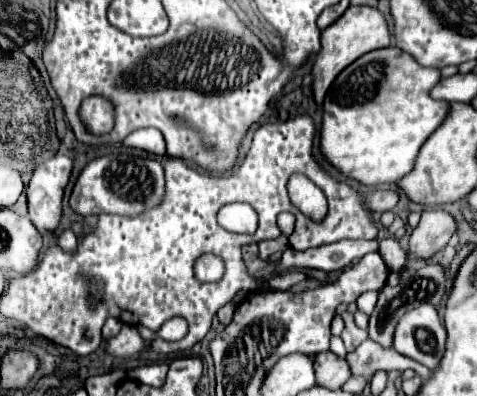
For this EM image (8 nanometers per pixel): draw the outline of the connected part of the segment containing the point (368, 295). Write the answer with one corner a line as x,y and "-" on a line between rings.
364,292
358,300
356,300
356,306
360,312
364,312
366,316
372,314
374,306
376,306
376,300
378,300
378,292

